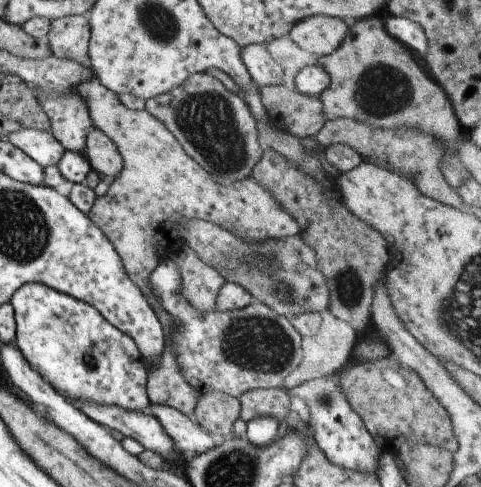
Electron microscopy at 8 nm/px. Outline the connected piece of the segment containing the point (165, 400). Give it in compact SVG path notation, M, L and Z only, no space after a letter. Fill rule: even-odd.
M94 75L75 85L74 92L84 101L92 127L111 140L122 160L119 174L109 181L108 190L103 196L94 198L87 216L113 246L126 276L138 287L158 316L165 336L161 357L146 370L147 401L151 405L172 407L180 414L191 417L201 394L185 383L174 362L174 355L168 346L172 319L150 294L146 284L149 274L163 257L173 262L173 254L177 254L181 248L189 248L176 233L180 224L189 219L215 224L245 242L285 239L298 235L300 229L274 195L251 176L232 185L213 179L186 156L161 122L145 110L127 109L118 100L118 95L104 88Z

